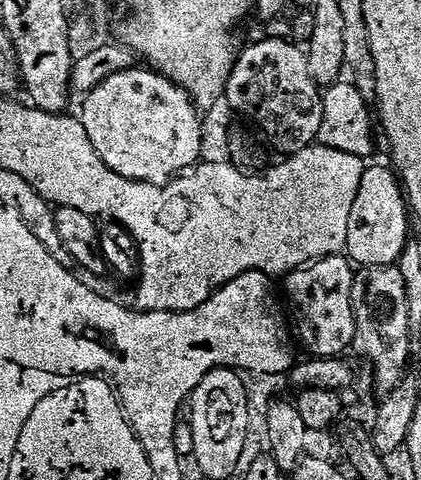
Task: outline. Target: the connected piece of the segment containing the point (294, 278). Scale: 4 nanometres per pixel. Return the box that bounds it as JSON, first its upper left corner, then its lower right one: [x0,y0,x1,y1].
[285,254,356,359]

